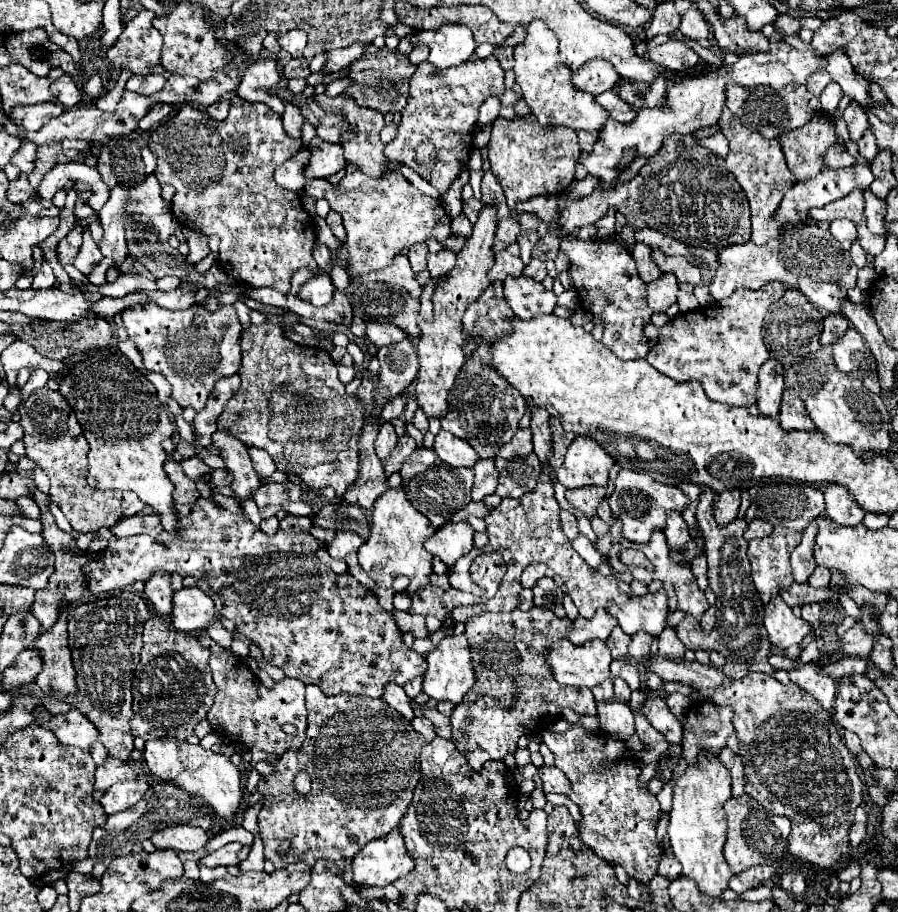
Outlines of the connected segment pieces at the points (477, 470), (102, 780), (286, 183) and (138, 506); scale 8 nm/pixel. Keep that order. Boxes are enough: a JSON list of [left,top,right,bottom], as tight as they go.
[[472,459,498,501],[94,757,136,791],[274,149,310,191],[122,491,144,517]]

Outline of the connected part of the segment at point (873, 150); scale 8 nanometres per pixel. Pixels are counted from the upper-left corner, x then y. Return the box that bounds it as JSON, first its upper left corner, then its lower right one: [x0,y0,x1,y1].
[858,135,878,161]

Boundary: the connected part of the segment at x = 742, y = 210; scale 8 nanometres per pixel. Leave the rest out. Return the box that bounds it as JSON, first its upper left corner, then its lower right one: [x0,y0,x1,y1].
[556,133,750,249]

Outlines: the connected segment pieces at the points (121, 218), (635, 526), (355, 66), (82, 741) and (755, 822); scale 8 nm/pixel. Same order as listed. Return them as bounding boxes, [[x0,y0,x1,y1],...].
[[100,175,170,283],[608,469,690,543],[346,45,414,115],[44,709,98,751],[724,795,790,873]]

